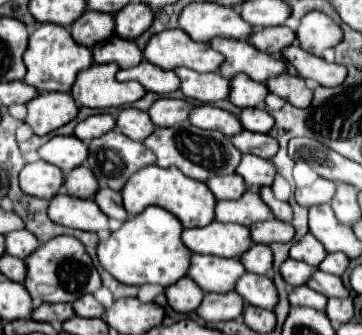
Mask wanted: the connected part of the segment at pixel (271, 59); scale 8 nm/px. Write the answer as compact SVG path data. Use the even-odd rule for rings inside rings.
M216 37L210 41L210 47L224 55L224 63L220 65L218 73L226 79L230 79L234 73L246 73L254 81L264 83L268 77L276 77L286 71L282 57L258 51L248 41Z

